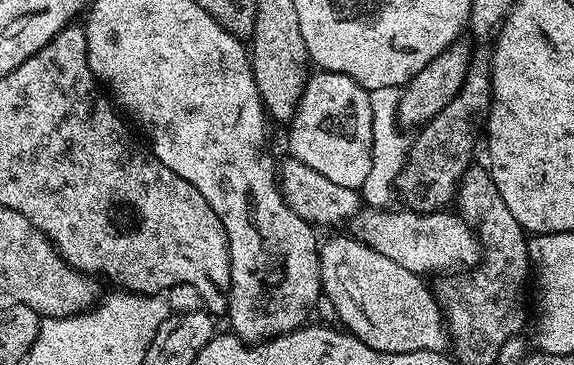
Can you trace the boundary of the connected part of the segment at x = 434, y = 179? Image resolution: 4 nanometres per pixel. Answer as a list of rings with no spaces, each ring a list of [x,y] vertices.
[[[486,50],[475,52],[468,66],[462,89],[428,123],[419,128],[411,140],[408,158],[396,178],[396,191],[409,211],[427,213],[447,208],[464,178],[464,172],[473,162],[476,138],[481,138],[482,128],[487,124],[488,111],[492,108],[492,61]]]

